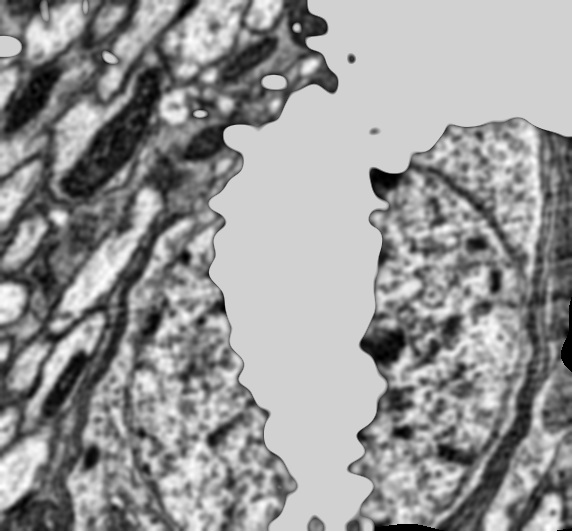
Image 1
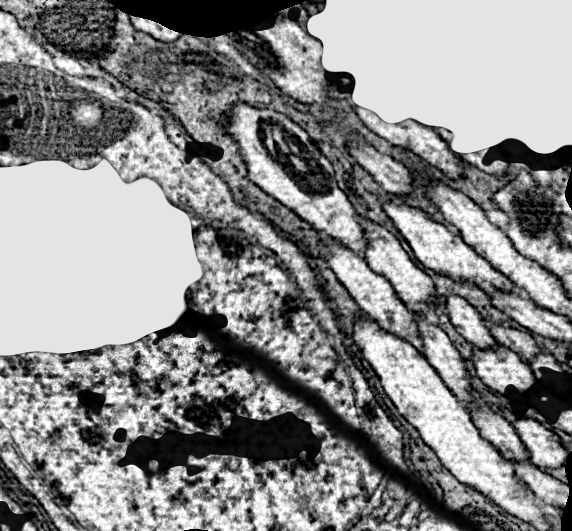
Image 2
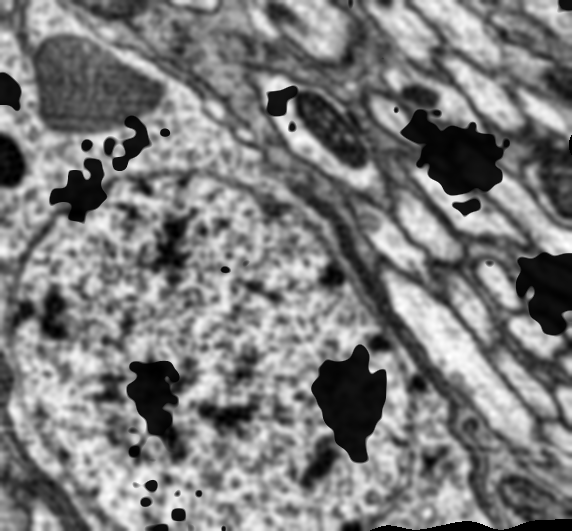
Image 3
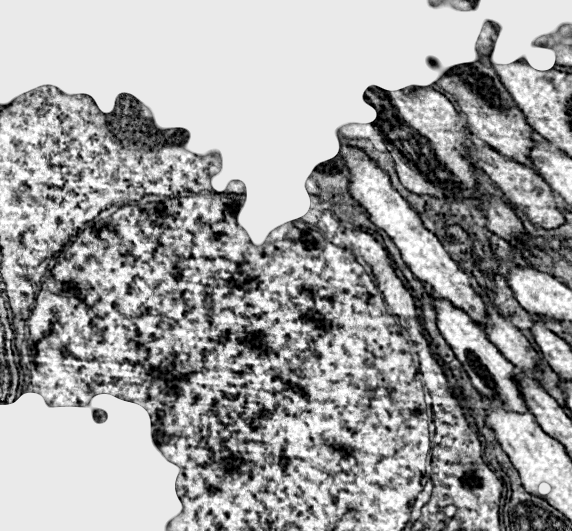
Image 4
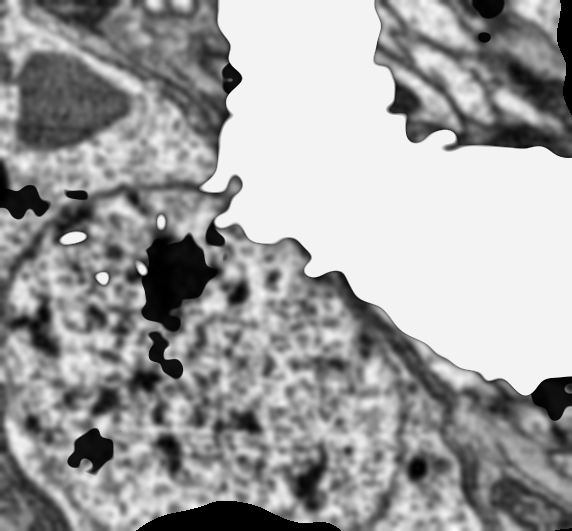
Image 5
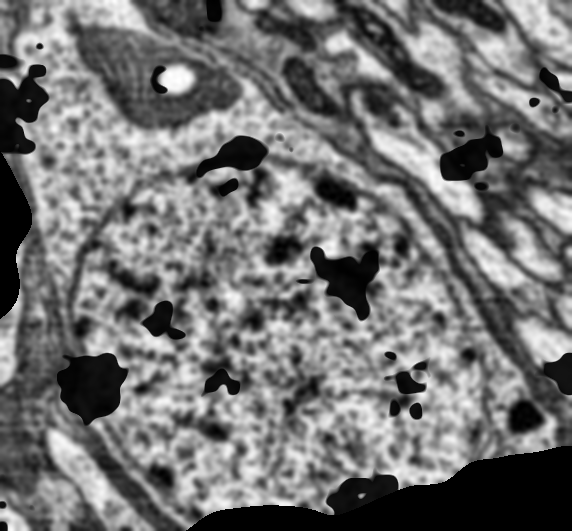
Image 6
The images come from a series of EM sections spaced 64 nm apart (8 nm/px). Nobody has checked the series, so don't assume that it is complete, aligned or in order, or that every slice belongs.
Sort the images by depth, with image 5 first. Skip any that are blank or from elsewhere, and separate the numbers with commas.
5, 3, 2, 6, 4, 1

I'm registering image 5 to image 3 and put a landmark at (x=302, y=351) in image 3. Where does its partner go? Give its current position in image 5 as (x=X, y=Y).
(x=293, y=357)

